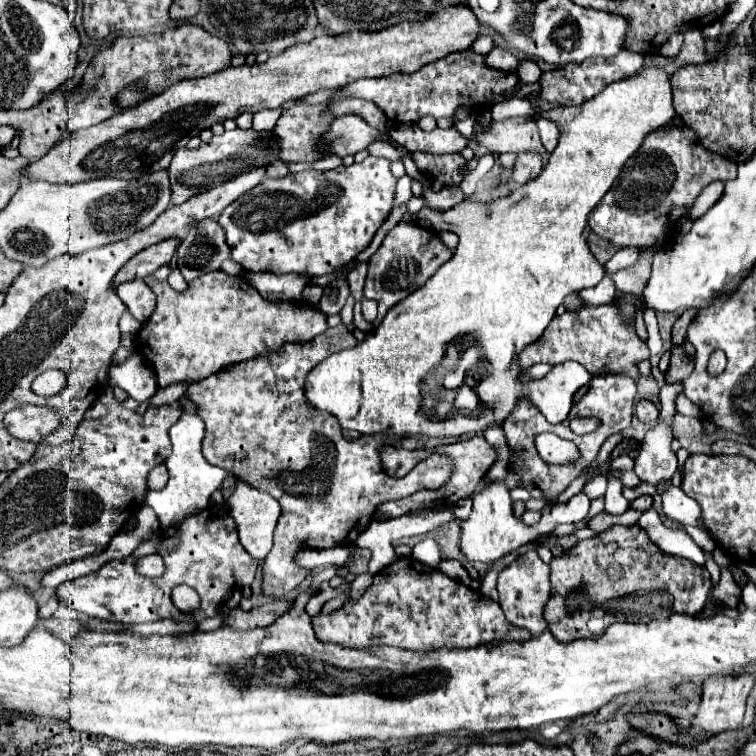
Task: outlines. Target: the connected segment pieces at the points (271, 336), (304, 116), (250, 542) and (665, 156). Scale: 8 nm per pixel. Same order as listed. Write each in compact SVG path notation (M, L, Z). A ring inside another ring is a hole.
M222 270L190 280L184 292L176 292L168 282L160 282L154 276L146 276L144 282L156 294L158 304L154 314L146 320L146 328L142 328L136 338L136 350L142 352L142 356L146 356L146 360L150 360L154 366L160 388L180 380L204 380L234 362L238 364L258 358L260 352L276 352L286 342L310 342L328 328L326 316L316 312L308 302L268 302L256 292L254 286L250 286L244 276L230 276Z
M328 104L298 106L282 112L272 134L278 136L278 160L282 162L316 162L324 154L320 150L322 134L328 132L334 116L322 116L328 112Z
M238 480L232 496L226 500L226 506L230 510L230 516L234 518L234 524L236 524L242 546L246 548L246 552L252 558L262 562L266 558L266 554L270 552L270 548L272 548L272 532L274 532L276 520L280 516L280 504L270 494L260 492L258 488L254 490L254 486L250 486L250 484L246 486L246 482Z
M668 124L646 136L642 148L624 164L618 182L614 182L588 216L588 224L600 238L610 240L618 248L636 246L660 250L664 248L666 234L672 230L666 218L670 206L680 204L690 208L710 182L730 180L734 176L736 162L702 148L698 136L690 128Z

